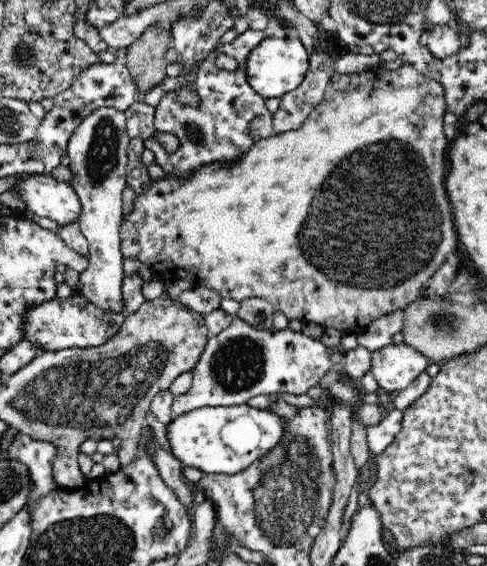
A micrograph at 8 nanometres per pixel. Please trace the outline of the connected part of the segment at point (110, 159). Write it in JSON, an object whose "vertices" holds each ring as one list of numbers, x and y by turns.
{"vertices":[[100,107,90,116,83,118,68,140,68,168,74,176,70,185,78,193,82,205,81,220,78,222,82,234,89,242,88,266,79,274,76,286,98,309,118,312,124,317,122,282,124,281,124,255,121,250,121,224,124,204,122,192,127,186,128,146,130,135,127,131,125,111,112,107]]}

